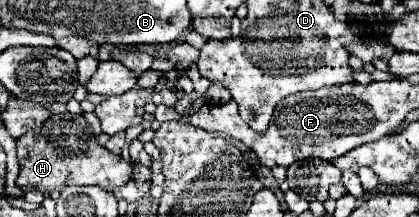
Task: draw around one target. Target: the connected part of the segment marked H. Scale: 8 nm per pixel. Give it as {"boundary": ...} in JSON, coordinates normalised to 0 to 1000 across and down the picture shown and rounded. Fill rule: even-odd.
{"boundary":[[[126,530],[93,594],[64,594],[41,650],[45,724],[45,816],[41,853],[55,880],[131,880],[155,853],[236,853],[246,871],[294,862],[322,797],[322,742],[298,742],[289,714],[265,705],[255,677],[232,659],[232,631],[217,613],[217,585],[198,576],[203,548],[179,530],[174,548],[150,548],[150,530]],[[184,567],[184,594],[174,594]]]}

